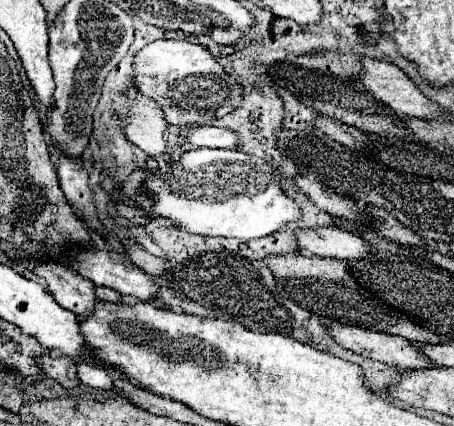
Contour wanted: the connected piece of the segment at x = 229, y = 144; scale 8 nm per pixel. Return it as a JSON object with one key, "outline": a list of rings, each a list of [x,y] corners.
{"outline":[[[192,127],[182,137],[188,147],[214,147],[214,149],[236,149],[236,135],[220,127]]]}

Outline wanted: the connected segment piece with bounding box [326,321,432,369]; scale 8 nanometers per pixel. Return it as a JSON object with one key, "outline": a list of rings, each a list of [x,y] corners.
{"outline":[[[338,321],[328,323],[326,333],[330,333],[330,337],[344,349],[350,349],[374,361],[382,361],[390,367],[422,369],[432,365],[430,361],[426,361],[426,357],[422,357],[422,353],[418,353],[414,343],[404,337],[378,333],[362,327],[350,327]]]}

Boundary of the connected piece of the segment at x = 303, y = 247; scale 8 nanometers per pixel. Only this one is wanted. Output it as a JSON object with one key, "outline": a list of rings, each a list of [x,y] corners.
{"outline":[[[318,227],[318,229],[296,229],[296,243],[300,251],[318,255],[318,257],[336,257],[342,261],[364,259],[370,251],[358,235],[338,229],[338,227]]]}

